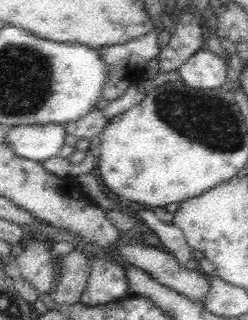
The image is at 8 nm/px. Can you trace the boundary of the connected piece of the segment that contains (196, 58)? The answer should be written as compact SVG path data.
M202 48L192 54L178 70L180 80L184 80L186 86L200 90L212 90L222 86L226 80L231 80L228 60L208 48Z

